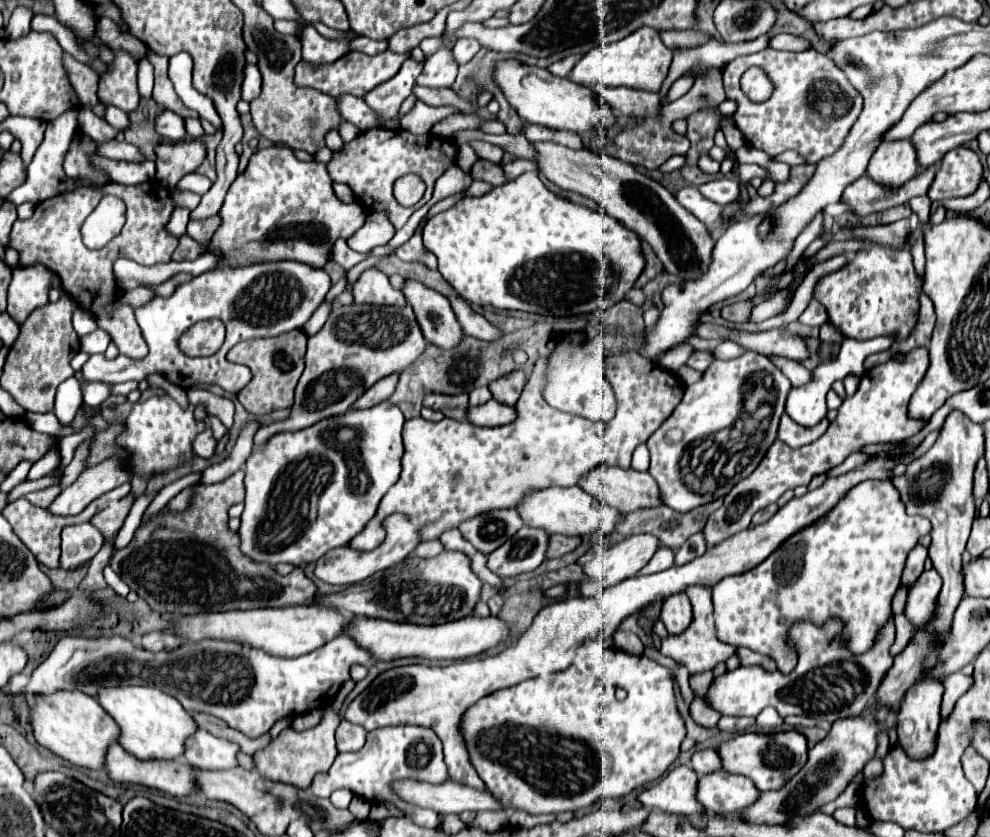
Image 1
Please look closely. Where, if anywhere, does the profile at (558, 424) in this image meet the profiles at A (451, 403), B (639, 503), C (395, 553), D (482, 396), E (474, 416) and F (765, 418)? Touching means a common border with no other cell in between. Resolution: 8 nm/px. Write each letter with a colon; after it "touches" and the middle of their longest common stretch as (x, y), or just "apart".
A: touches (456, 419)
B: touches (604, 466)
C: touches (386, 532)
D: apart
E: touches (496, 425)
F: touches (669, 416)

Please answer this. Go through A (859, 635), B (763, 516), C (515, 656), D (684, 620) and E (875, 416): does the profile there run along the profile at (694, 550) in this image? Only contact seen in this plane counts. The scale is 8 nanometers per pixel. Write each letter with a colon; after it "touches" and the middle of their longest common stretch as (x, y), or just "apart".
A: apart
B: apart
C: touches (692, 559)
D: apart
E: touches (704, 539)

